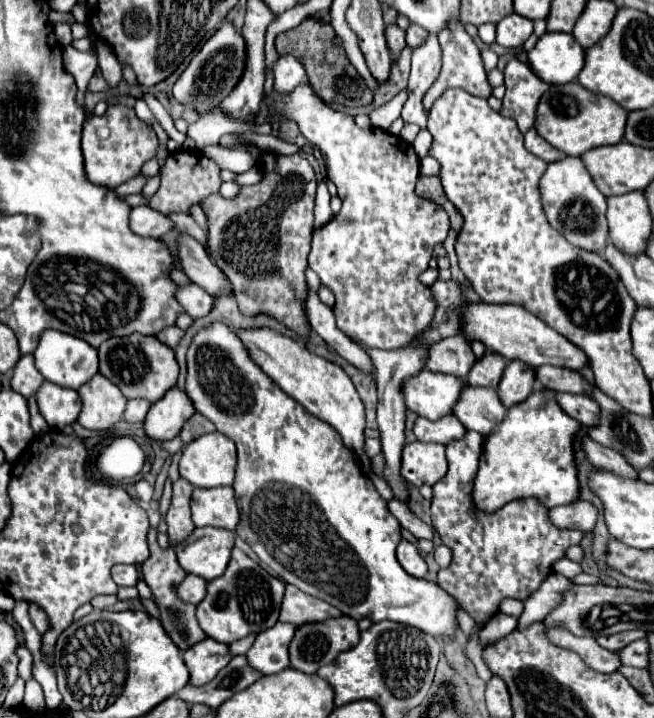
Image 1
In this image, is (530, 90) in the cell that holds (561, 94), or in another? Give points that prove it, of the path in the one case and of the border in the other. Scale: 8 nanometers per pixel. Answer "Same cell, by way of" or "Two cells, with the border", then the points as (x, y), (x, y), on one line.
Two cells, with the border (533, 128), (533, 126), (535, 125), (538, 103), (540, 102), (542, 95), (550, 88), (550, 85)

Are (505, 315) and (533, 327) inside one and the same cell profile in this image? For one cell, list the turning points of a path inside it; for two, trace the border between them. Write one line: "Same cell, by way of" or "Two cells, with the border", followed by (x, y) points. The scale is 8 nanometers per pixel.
Same cell, by way of (519, 318)

